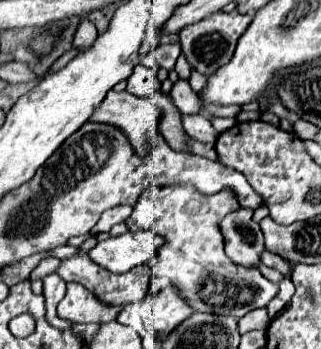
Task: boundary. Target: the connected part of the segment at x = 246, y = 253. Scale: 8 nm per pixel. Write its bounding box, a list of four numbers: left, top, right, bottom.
[221,209,265,267]

